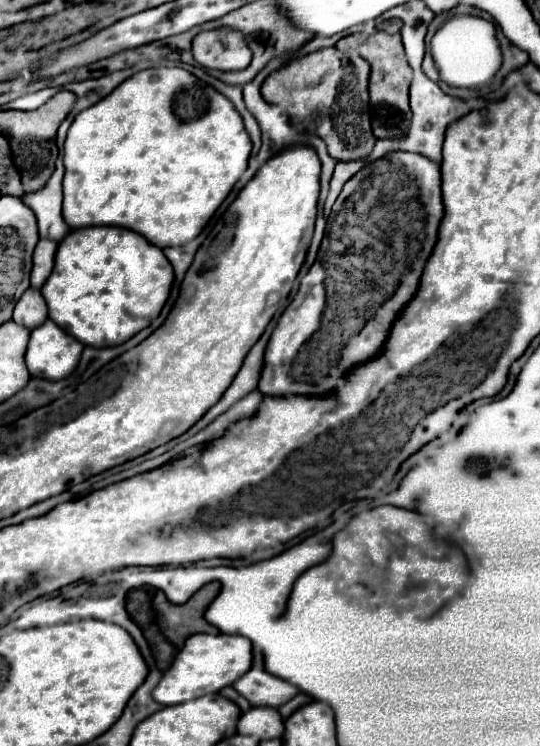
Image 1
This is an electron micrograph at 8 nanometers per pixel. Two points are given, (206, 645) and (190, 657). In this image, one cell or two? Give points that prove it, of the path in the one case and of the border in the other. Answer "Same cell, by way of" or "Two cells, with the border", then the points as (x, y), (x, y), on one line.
Same cell, by way of (213, 653), (193, 660)

